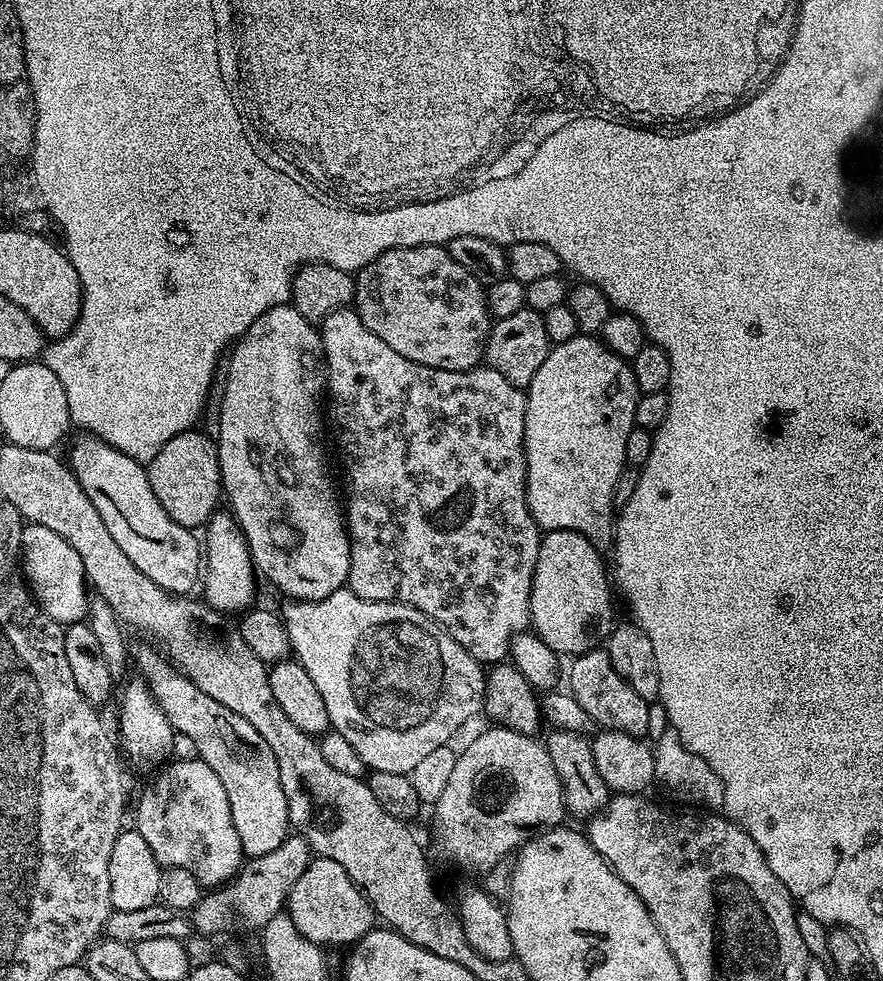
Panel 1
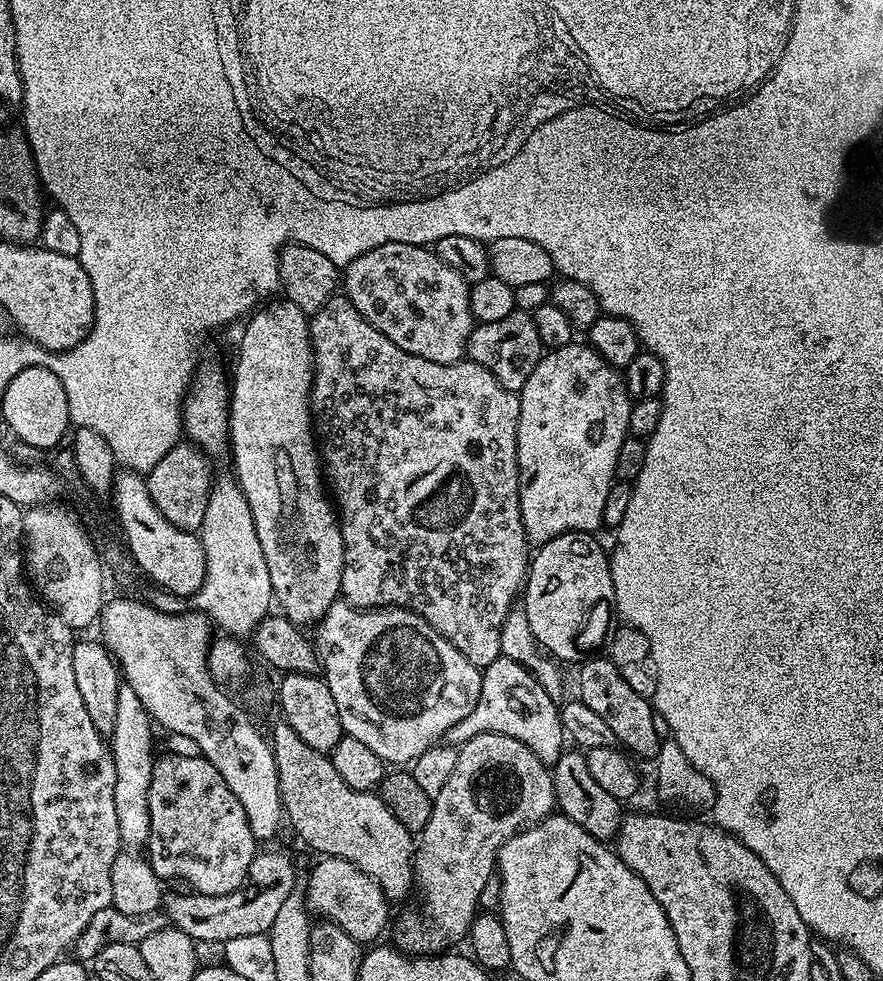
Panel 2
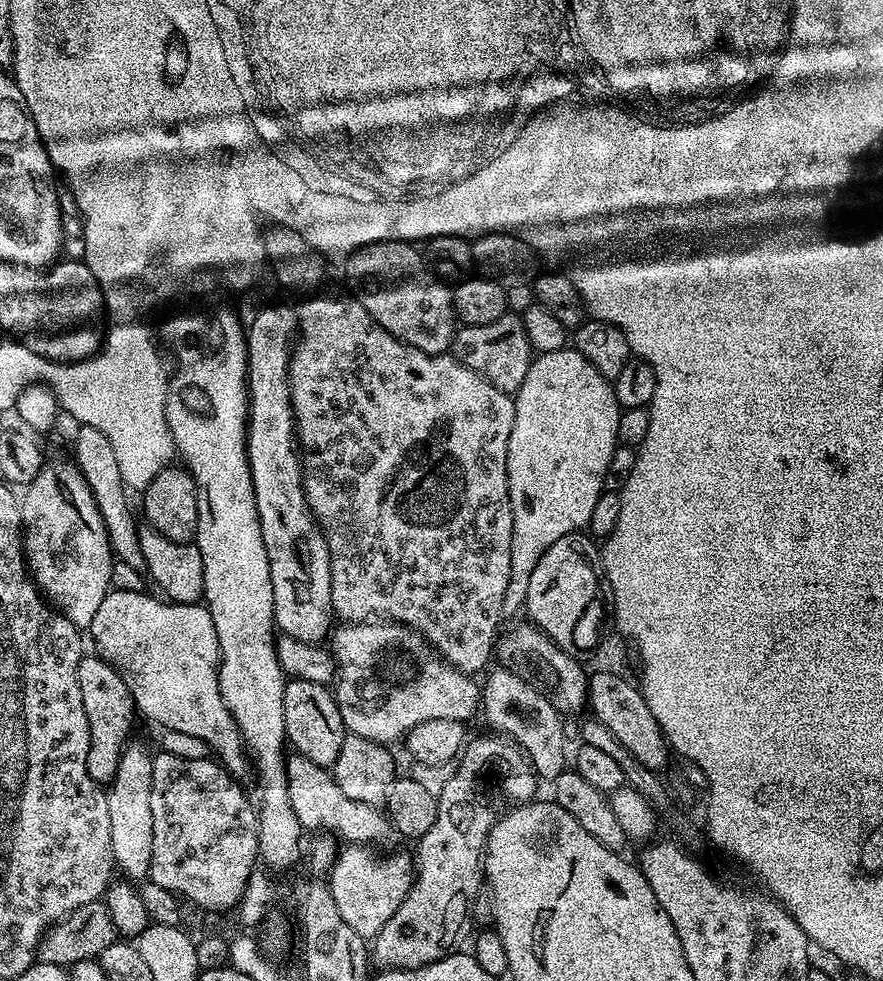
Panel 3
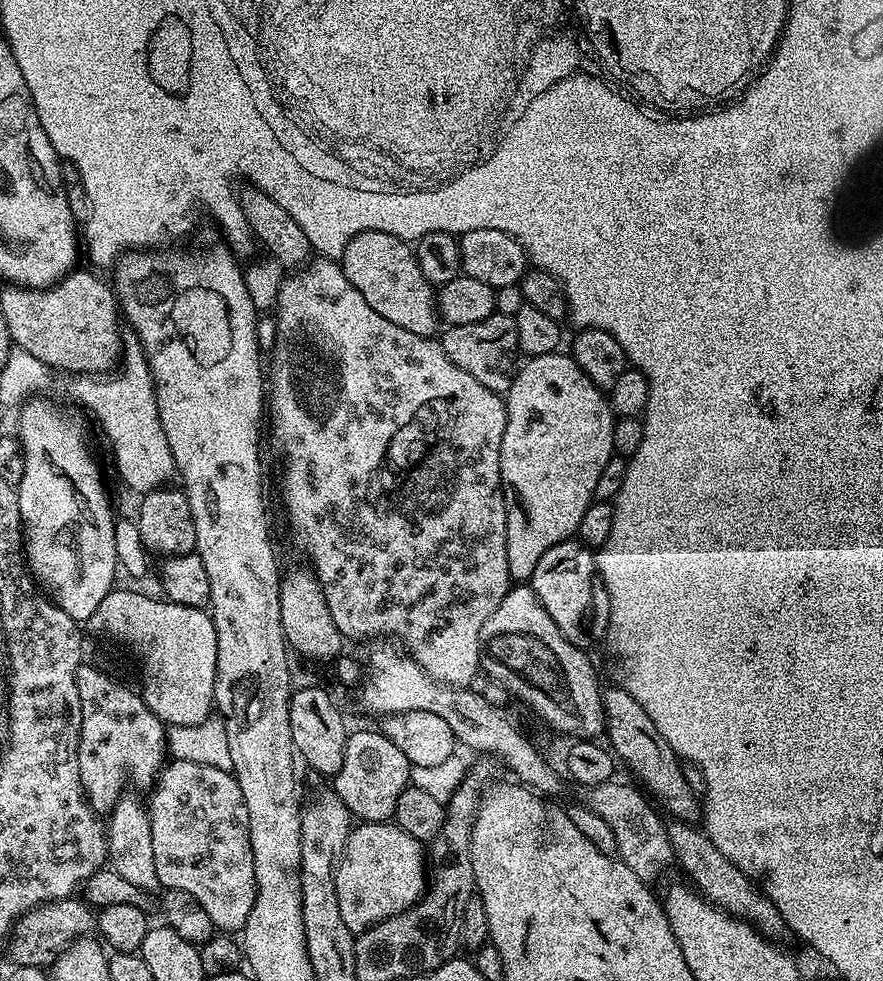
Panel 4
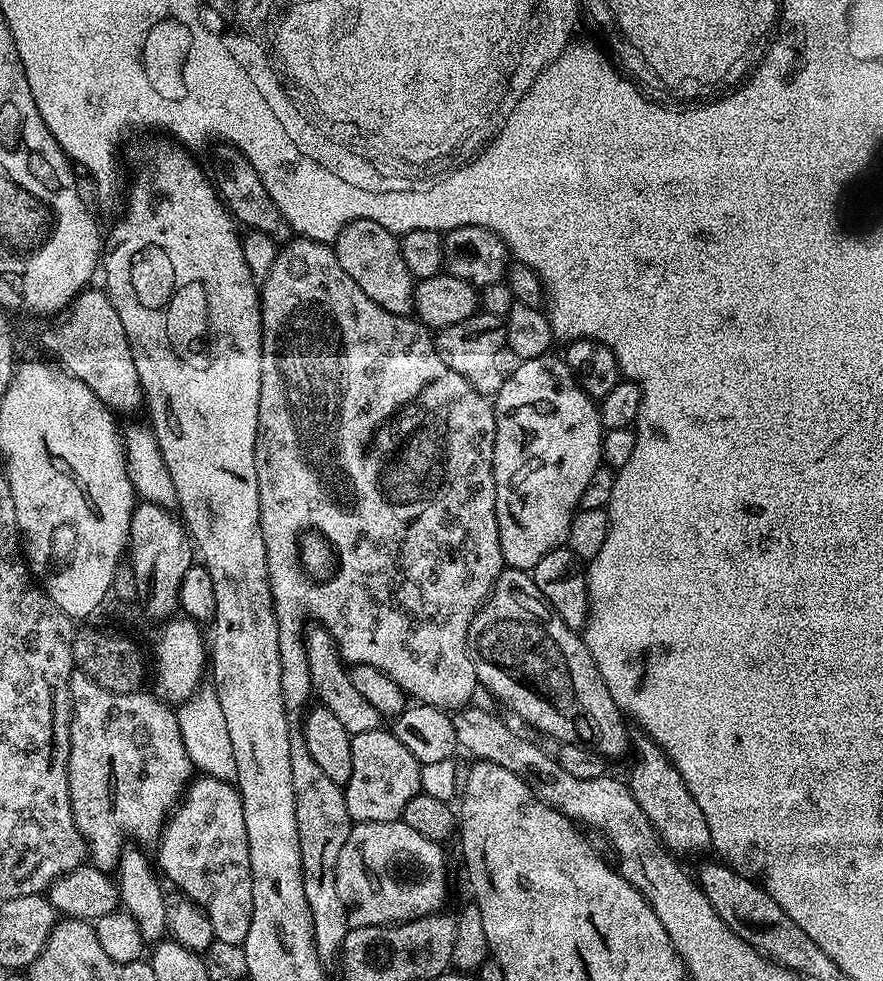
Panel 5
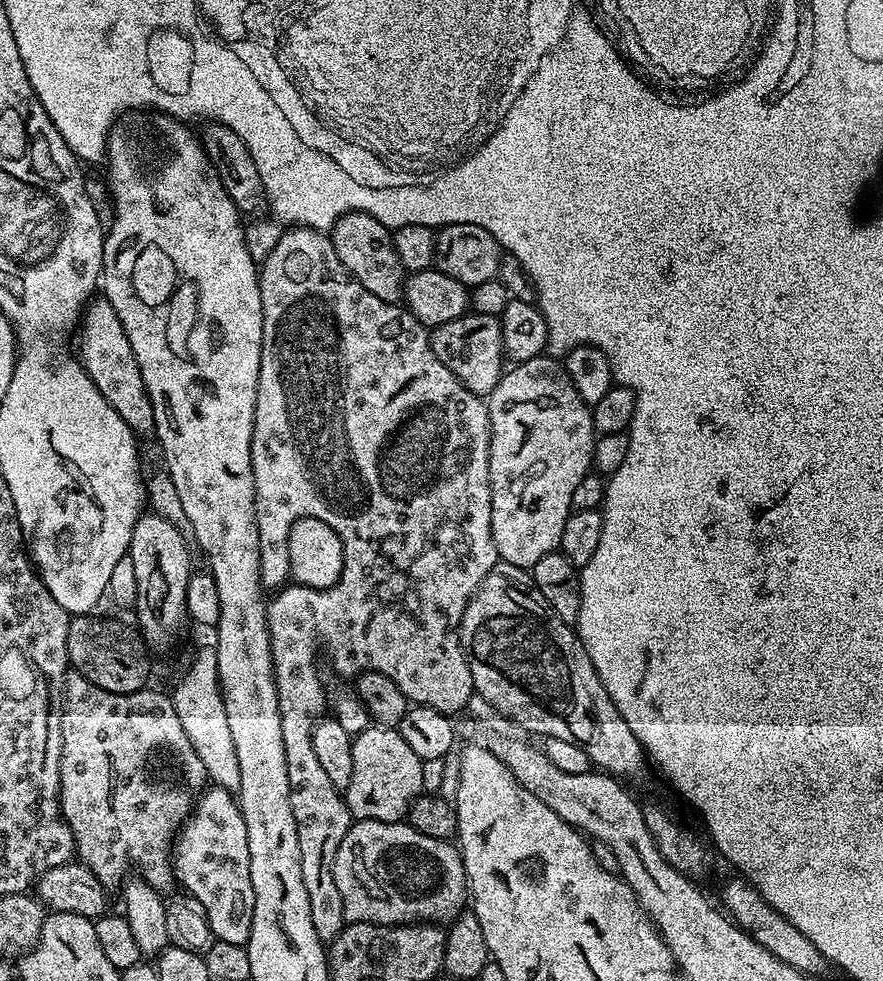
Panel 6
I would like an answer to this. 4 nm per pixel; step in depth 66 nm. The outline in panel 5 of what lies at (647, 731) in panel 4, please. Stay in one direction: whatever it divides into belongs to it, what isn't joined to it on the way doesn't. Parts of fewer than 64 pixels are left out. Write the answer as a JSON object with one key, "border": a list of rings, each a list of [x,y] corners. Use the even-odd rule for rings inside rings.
{"border":[[[636,730],[630,736],[630,752],[632,748],[632,769],[626,775],[626,783],[629,790],[634,794],[638,806],[642,806],[642,814],[650,818],[654,830],[660,835],[660,841],[665,848],[673,854],[680,852],[704,852],[712,848],[712,839],[710,838],[710,826],[706,826],[706,817],[702,815],[698,802],[690,794],[682,774],[672,765],[672,759],[662,750],[658,742],[654,742],[651,736],[643,730]]]}

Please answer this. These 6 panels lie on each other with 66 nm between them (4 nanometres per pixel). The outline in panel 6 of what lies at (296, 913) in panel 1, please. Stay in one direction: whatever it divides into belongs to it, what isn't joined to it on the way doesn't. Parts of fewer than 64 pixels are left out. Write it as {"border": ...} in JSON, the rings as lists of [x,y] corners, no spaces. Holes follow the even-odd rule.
{"border":[[[358,820],[346,830],[338,858],[334,862],[334,878],[338,894],[342,894],[344,918],[348,924],[426,924],[452,922],[465,911],[469,899],[468,879],[459,851],[447,840],[435,840],[419,833],[408,822],[378,822]]]}

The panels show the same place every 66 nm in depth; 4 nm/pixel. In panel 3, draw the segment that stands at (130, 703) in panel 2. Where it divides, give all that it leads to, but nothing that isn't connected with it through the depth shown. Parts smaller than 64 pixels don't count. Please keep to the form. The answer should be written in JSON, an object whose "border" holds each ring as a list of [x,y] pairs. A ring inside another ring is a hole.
{"border":[[[129,743],[120,754],[116,772],[107,789],[110,806],[110,844],[114,846],[115,867],[128,876],[144,878],[152,871],[154,817],[150,815],[152,757],[144,744]],[[112,787],[112,788],[111,788]]]}

